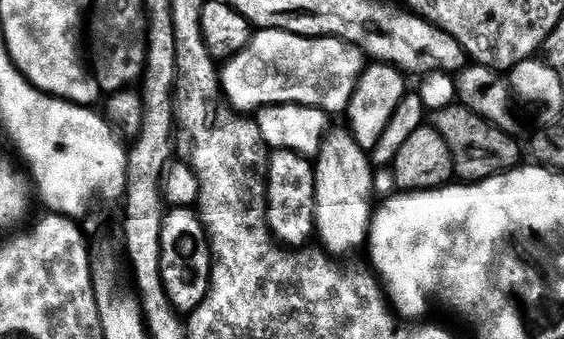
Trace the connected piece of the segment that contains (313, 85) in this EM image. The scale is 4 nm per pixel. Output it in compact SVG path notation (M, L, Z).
M258 30L246 47L220 68L219 80L228 106L237 113L257 113L262 107L278 107L284 103L298 103L301 107L318 107L330 117L348 112L349 102L357 88L367 56L344 39L296 35L286 31Z

